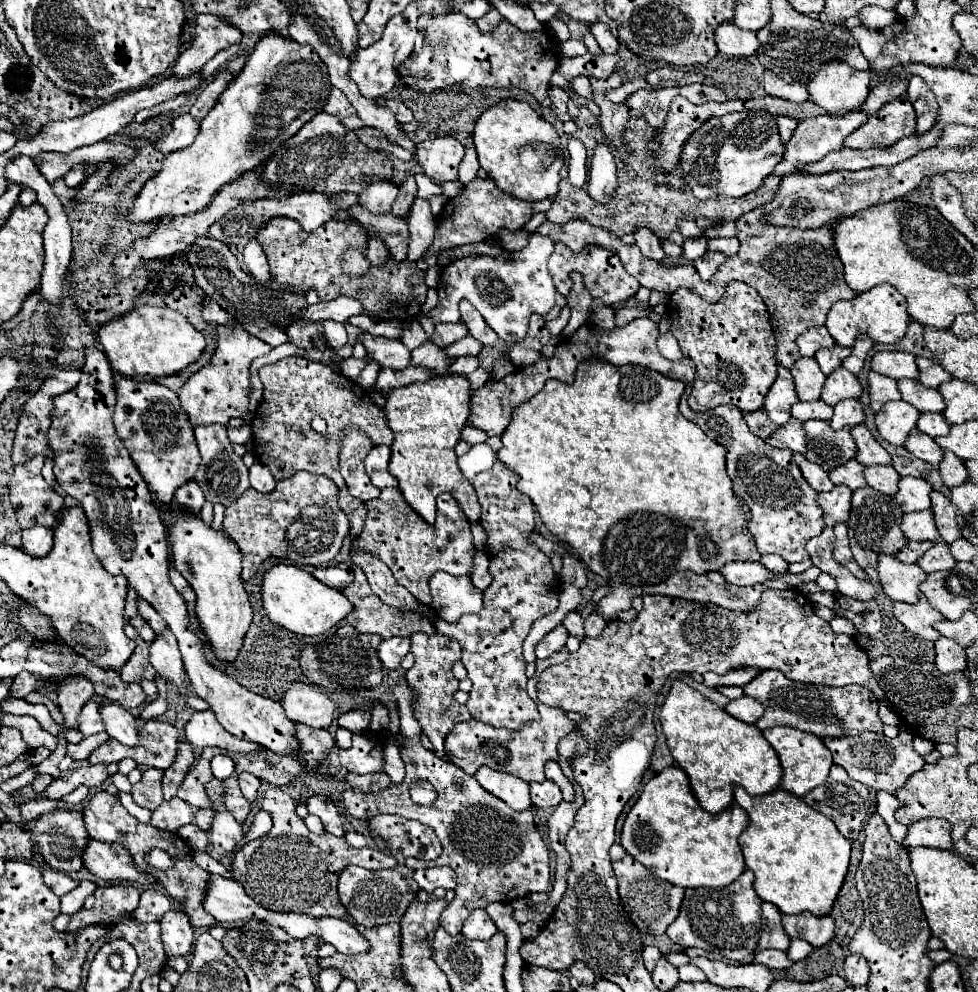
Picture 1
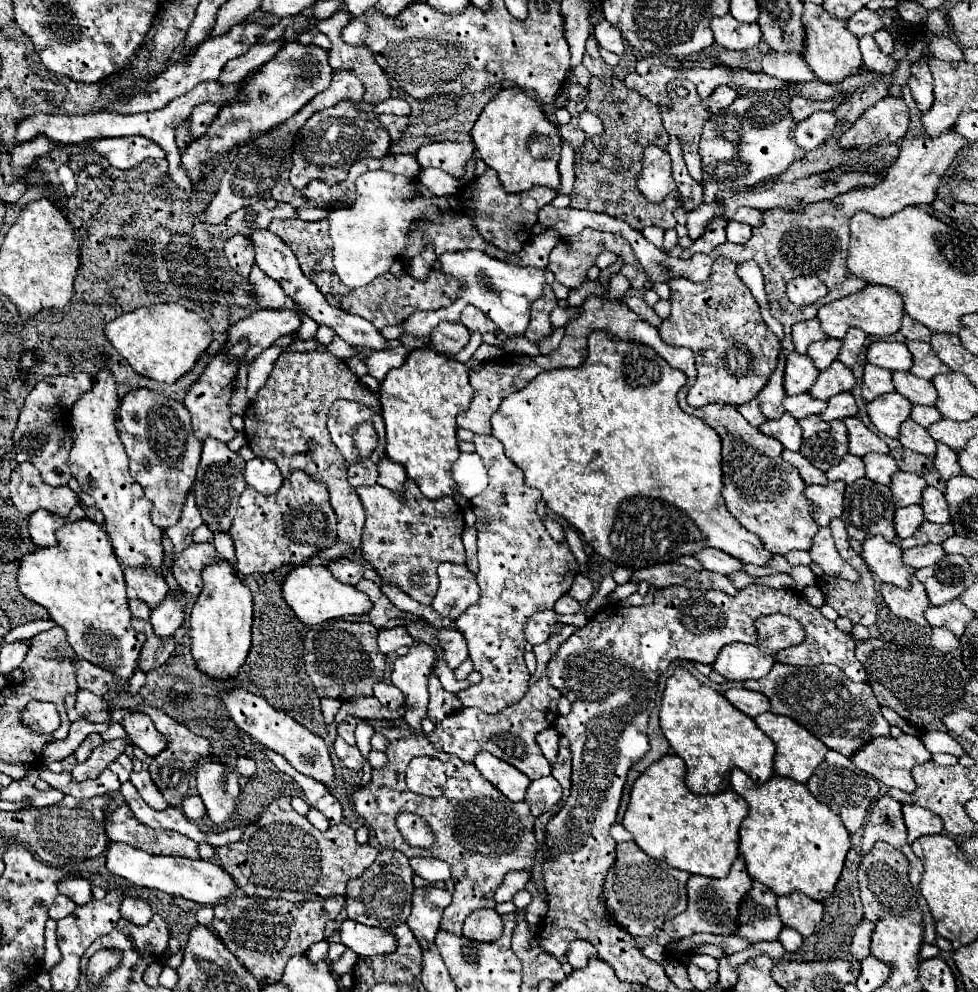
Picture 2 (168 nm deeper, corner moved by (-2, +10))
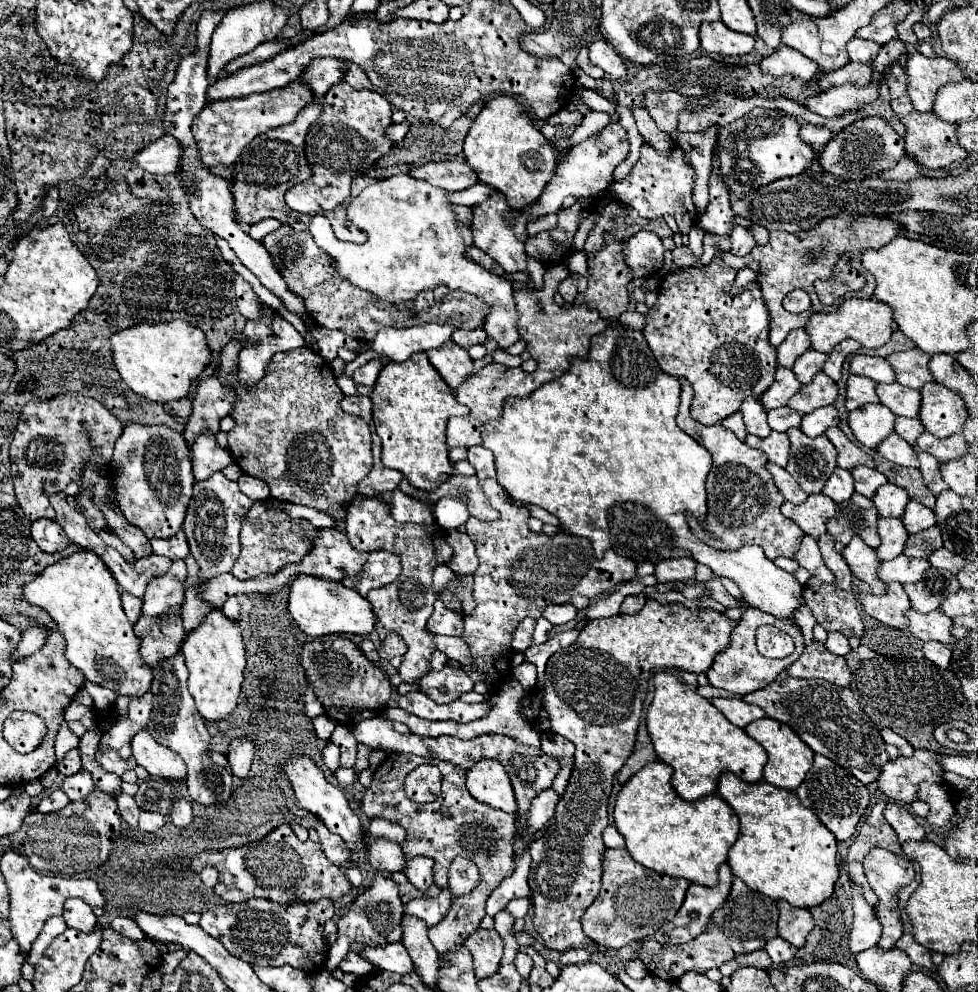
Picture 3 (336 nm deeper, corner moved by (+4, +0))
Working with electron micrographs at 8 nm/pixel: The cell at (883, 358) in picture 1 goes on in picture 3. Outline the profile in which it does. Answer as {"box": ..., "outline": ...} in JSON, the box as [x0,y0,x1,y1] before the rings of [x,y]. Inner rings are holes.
{"box":[850,356,894,382],"outline":[[[854,356],[850,362],[850,372],[858,374],[858,376],[866,376],[870,380],[878,382],[894,382],[894,370],[890,368],[890,364],[886,364],[884,358],[876,358],[876,356]]]}

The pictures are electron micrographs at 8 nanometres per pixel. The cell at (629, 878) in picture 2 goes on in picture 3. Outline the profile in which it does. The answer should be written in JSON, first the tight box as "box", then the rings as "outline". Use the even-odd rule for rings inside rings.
{"box":[582,848,690,950],"outline":[[[608,848],[604,852],[602,890],[582,916],[582,930],[598,946],[614,950],[650,938],[680,910],[688,886],[690,882],[684,878],[670,878],[668,874],[658,874],[640,866],[630,858],[626,848]]]}

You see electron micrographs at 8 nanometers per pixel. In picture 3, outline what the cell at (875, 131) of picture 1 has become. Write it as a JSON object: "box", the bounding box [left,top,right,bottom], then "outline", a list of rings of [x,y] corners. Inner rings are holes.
{"box":[818,118,904,180],"outline":[[[862,118],[834,134],[818,156],[820,166],[838,180],[864,180],[882,174],[898,164],[904,156],[904,140],[882,118]]]}

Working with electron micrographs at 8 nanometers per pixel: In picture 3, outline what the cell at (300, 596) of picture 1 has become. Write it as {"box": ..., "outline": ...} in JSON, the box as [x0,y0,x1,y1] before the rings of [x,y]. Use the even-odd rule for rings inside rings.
{"box":[290,576,376,636],"outline":[[[298,576],[290,586],[290,614],[308,636],[326,636],[326,634],[356,634],[368,636],[374,630],[376,616],[372,604],[360,596],[356,590],[342,586],[340,582],[318,580],[314,576]]]}

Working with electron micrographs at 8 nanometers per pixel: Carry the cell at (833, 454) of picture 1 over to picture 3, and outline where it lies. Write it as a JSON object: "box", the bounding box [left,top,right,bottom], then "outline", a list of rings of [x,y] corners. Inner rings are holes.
{"box":[786,428,836,494],"outline":[[[790,428],[790,456],[786,470],[806,494],[818,494],[836,468],[836,450],[826,436],[808,438],[800,428]]]}

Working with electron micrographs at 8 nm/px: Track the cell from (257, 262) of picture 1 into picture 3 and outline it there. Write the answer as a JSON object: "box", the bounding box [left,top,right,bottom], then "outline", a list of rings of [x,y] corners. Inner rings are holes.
{"box":[240,308,304,384],"outline":[[[272,308],[264,310],[262,320],[248,320],[244,328],[242,340],[250,344],[240,352],[240,380],[244,384],[254,384],[262,378],[266,362],[276,352],[292,350],[304,346],[304,338],[288,324],[282,316],[278,316]]]}

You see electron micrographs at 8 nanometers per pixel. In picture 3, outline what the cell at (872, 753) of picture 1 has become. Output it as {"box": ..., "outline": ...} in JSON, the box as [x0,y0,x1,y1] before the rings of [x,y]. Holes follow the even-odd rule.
{"box":[878,750,944,804],"outline":[[[914,750],[914,756],[910,758],[904,758],[904,756],[898,756],[894,762],[888,762],[884,768],[882,768],[882,774],[878,776],[878,790],[888,796],[890,800],[894,802],[900,802],[900,804],[912,804],[918,800],[918,786],[922,782],[944,782],[942,774],[944,774],[944,768],[938,764],[938,758],[940,754],[938,752],[932,752],[932,750]]]}

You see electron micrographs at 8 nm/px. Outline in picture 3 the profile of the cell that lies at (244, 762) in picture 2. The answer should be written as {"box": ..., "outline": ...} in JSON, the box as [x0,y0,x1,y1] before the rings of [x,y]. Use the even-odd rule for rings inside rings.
{"box":[228,738,254,778],"outline":[[[250,738],[234,740],[228,746],[228,762],[230,762],[230,770],[234,776],[246,778],[246,774],[250,772],[252,758],[254,758],[254,742]]]}

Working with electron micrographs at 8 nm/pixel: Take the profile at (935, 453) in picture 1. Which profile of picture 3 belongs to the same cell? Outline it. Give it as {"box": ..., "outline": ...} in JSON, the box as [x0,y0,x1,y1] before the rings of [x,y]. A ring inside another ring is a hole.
{"box":[876,434,918,468],"outline":[[[888,434],[886,440],[882,440],[876,448],[878,454],[882,454],[886,460],[900,464],[900,466],[908,466],[908,468],[918,468],[918,458],[916,452],[912,450],[912,446],[908,442],[904,442],[898,434]]]}

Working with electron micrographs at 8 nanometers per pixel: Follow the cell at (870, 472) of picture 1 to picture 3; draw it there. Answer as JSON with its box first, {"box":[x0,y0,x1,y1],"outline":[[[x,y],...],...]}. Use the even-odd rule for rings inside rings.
{"box":[852,466,888,498],"outline":[[[856,466],[852,470],[852,478],[854,478],[854,490],[866,498],[872,498],[874,492],[888,482],[884,474],[880,474],[876,468],[868,468],[868,466]]]}

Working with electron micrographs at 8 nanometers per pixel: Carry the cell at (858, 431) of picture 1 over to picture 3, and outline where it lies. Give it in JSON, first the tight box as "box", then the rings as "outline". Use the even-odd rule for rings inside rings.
{"box":[826,428,874,470],"outline":[[[830,428],[830,430],[826,430],[826,438],[836,446],[836,450],[838,450],[838,458],[836,458],[836,462],[838,462],[838,466],[840,468],[846,468],[846,470],[852,470],[852,468],[856,468],[856,466],[860,466],[860,464],[864,464],[864,466],[874,466],[874,460],[864,452],[864,450],[860,450],[856,444],[852,444],[846,436],[844,436],[844,432],[840,430],[840,428]]]}

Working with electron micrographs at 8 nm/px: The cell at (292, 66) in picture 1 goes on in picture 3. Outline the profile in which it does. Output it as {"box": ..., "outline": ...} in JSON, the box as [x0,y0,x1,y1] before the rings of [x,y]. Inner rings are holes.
{"box":[302,58,348,100],"outline":[[[316,58],[306,72],[302,74],[302,80],[308,82],[312,88],[316,100],[322,100],[324,94],[330,90],[330,86],[344,80],[344,70],[348,72],[348,66],[344,60],[336,58]]]}

